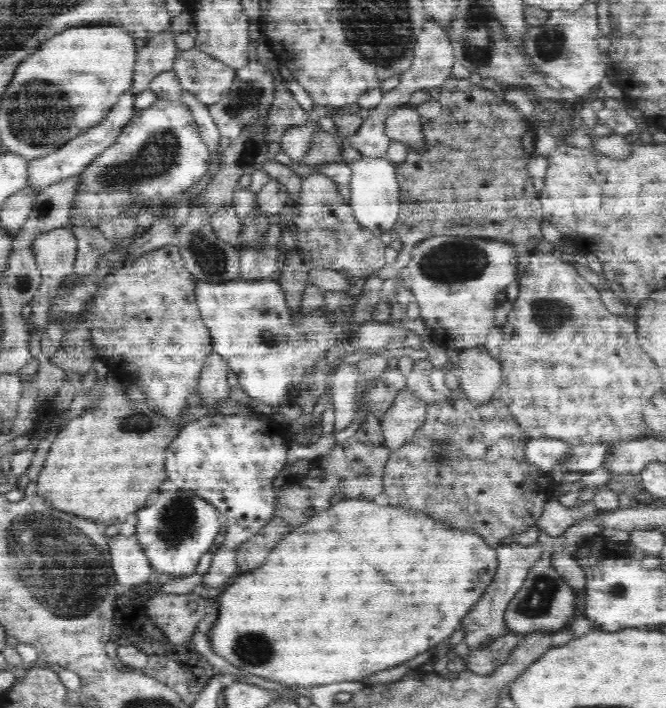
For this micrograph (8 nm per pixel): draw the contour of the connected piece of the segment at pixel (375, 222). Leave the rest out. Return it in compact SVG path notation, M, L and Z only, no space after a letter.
M363 156L349 164L353 175L349 188L350 203L356 210L362 226L372 227L381 233L392 229L401 211L401 190L397 177L397 166L384 156Z

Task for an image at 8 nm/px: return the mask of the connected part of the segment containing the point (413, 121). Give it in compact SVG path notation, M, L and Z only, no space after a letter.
M404 105L386 120L384 135L391 141L406 145L411 152L424 154L429 148L429 143L424 126L420 122L421 117L417 110Z

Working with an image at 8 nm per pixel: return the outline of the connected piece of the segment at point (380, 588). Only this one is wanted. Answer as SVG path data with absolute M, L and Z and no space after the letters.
M353 497L343 499L318 514L310 517L307 522L291 531L278 543L268 555L266 562L258 569L240 574L235 582L220 592L219 619L213 624L210 637L214 652L227 662L241 668L246 674L254 674L282 685L304 686L306 684L328 684L340 681L361 681L360 678L380 670L396 666L398 662L410 660L416 654L429 650L438 642L444 641L458 630L464 615L468 613L486 593L493 581L499 565L496 547L484 542L478 532L468 532L470 528L454 528L454 523L448 524L432 518L428 512L414 510L398 504L378 506L374 499Z

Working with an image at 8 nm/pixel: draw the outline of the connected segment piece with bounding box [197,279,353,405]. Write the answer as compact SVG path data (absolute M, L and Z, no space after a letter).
M235 279L217 285L199 281L197 303L212 337L213 352L230 365L248 396L268 405L293 400L305 369L318 357L325 356L335 339L346 338L353 326L337 312L333 312L331 323L327 322L325 306L313 313L312 318L294 320L292 324L291 318L301 314L290 314L281 285L271 279Z

